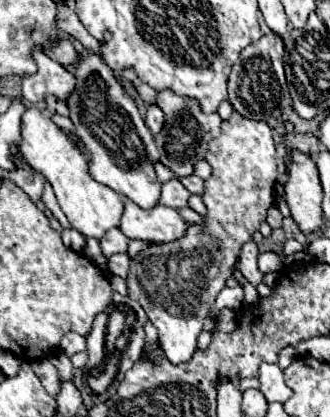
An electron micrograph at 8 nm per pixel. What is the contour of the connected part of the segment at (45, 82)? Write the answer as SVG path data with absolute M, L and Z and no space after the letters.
M35 51L33 57L39 65L39 73L27 75L23 79L23 97L31 103L37 103L47 95L55 95L67 101L77 85L75 75L67 71L61 63L49 59L43 51Z

